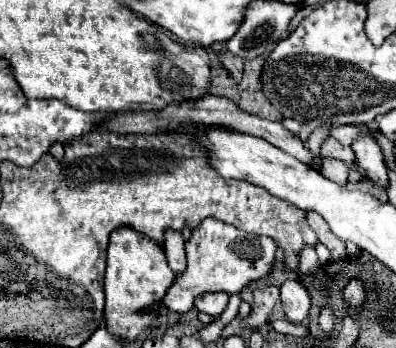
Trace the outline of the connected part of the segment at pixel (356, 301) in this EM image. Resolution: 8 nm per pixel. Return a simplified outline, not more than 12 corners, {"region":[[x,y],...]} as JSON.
{"region":[[350,281],[344,299],[352,307],[366,301],[366,289],[360,281]]}

